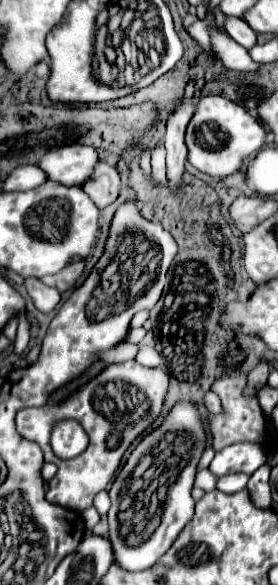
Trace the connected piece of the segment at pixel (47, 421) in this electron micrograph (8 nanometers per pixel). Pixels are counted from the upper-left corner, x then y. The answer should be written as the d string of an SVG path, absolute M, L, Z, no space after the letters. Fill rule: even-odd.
M128 360L122 364L110 364L100 376L96 376L60 406L24 410L24 418L16 418L18 432L40 444L46 462L54 462L58 466L56 476L48 482L46 500L76 512L90 508L94 496L112 484L122 464L122 456L132 446L132 442L144 434L144 424L156 424L156 420L162 416L168 388L170 374L166 370L146 368L136 360ZM62 420L80 422L90 436L88 448L72 460L60 460L50 446L52 428Z

